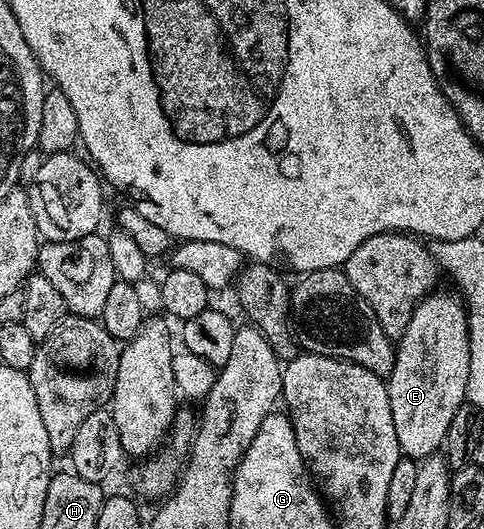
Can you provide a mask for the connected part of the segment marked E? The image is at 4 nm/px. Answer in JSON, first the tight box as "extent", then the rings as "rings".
{"extent":[385,289,468,461],"rings":[[[439,289],[415,306],[405,333],[397,340],[395,364],[385,379],[399,450],[406,458],[420,461],[442,448],[453,413],[467,398],[468,381],[467,309],[458,294],[446,295]]]}

